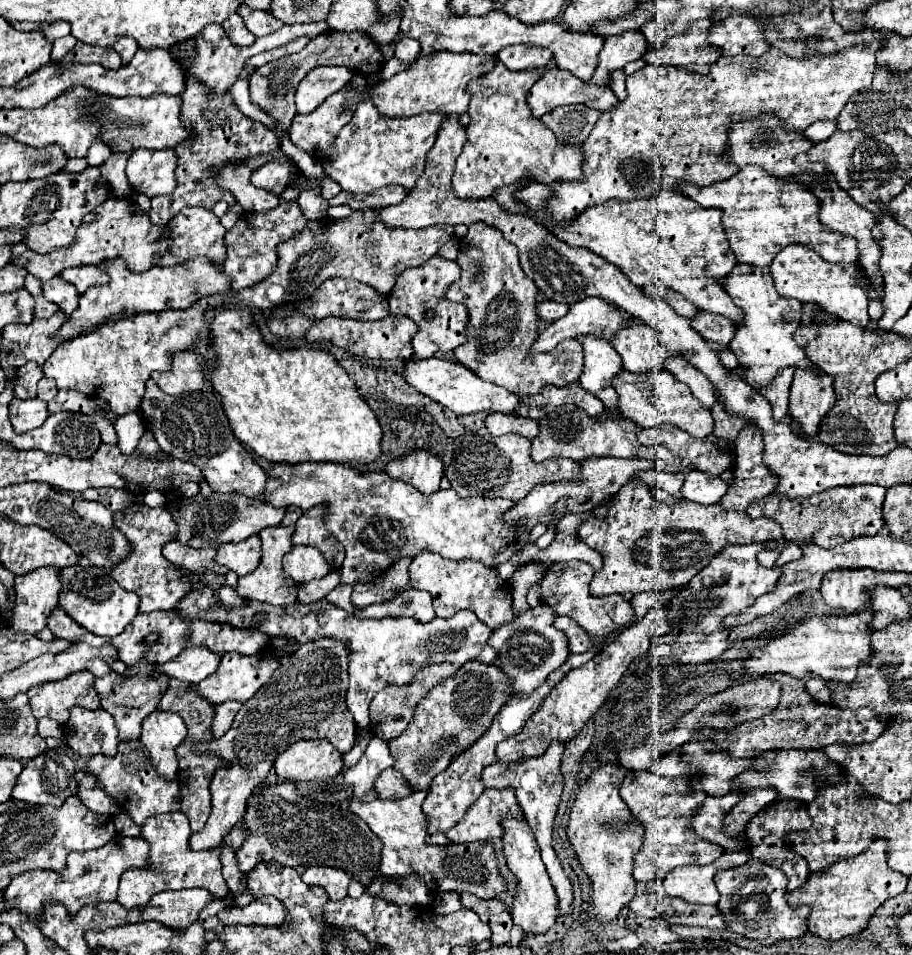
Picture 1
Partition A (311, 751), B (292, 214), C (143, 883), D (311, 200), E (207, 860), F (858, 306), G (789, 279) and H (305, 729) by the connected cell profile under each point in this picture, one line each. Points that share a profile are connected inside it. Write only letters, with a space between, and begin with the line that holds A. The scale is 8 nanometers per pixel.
A
B
C E
D
F G
H

